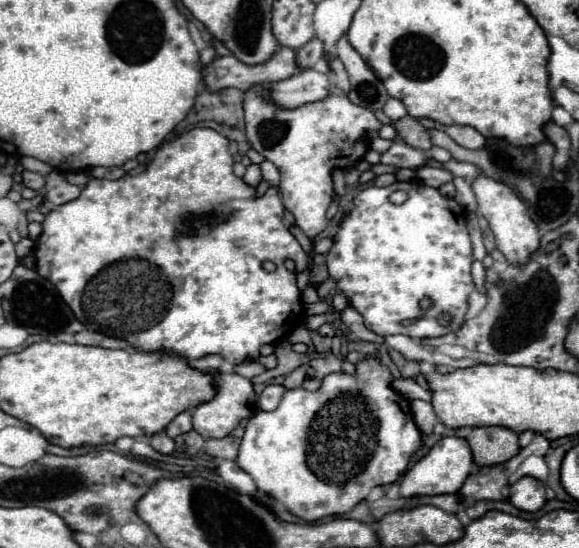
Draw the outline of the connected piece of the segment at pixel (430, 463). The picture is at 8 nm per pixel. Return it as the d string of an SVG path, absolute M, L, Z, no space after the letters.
M442 438L434 444L434 448L418 460L400 480L400 496L438 496L438 494L454 494L462 488L464 480L470 476L474 466L472 452L464 438Z

